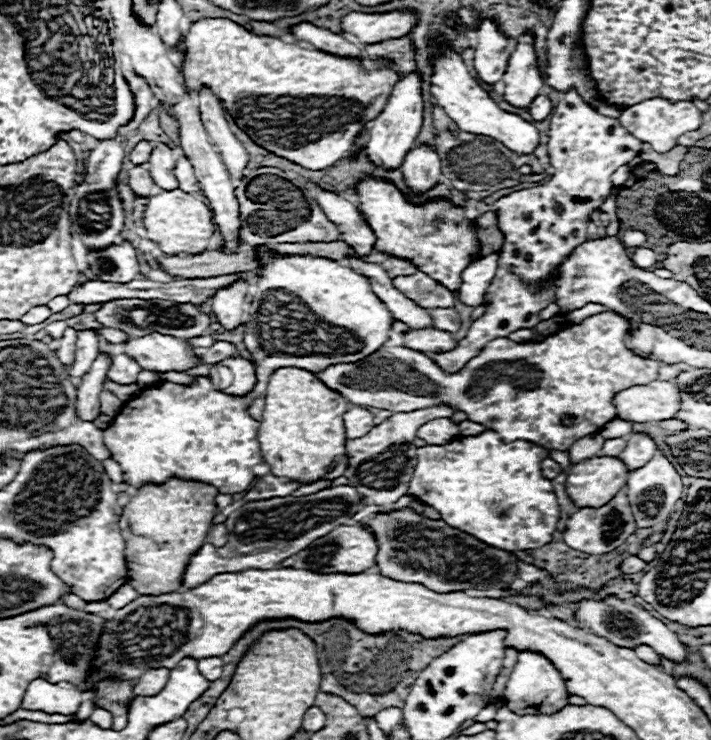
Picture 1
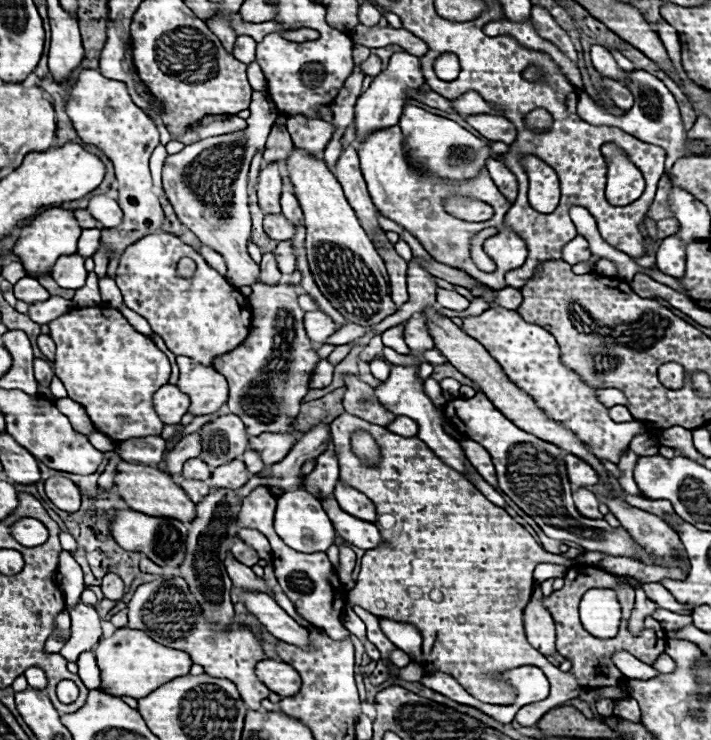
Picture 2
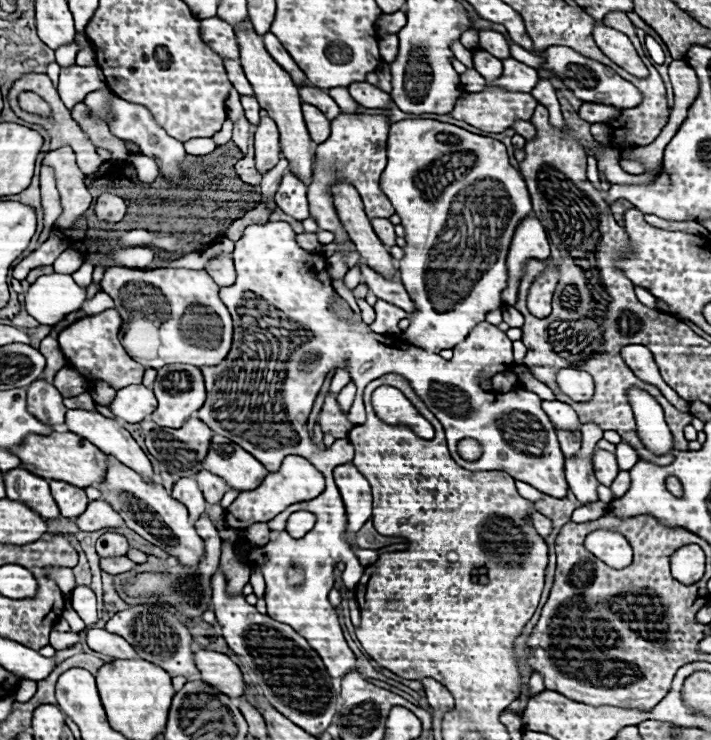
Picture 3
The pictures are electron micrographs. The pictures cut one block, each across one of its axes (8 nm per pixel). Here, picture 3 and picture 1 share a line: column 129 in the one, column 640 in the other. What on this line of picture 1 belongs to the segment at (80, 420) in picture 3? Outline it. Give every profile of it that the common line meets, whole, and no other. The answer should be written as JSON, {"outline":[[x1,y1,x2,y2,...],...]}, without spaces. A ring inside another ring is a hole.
{"outline":[[636,432,636,434,628,436,628,444,620,452,620,458,632,470,632,468,640,468,648,460,652,460,652,456,656,454,656,450,658,450,658,444,654,442,654,438,650,438,650,434]]}

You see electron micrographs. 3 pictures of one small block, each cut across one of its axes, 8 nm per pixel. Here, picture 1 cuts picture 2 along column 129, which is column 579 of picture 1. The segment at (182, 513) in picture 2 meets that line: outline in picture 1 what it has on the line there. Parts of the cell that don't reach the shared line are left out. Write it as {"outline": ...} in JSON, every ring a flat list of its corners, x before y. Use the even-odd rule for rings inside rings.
{"outline":[[616,456,588,458,568,470,566,492,576,506,598,508,626,486,628,474,628,468]]}

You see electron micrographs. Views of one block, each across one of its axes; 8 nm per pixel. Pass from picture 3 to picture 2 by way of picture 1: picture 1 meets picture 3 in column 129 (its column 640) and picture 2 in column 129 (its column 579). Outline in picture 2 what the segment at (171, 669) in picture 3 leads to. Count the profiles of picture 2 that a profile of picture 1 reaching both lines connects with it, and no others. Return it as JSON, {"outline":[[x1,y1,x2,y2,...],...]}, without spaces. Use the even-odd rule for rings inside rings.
{"outline":[[158,578,154,582,138,586,132,600,128,602,128,628,140,628,156,642,188,652,192,662,200,664,208,676,232,680,250,710,262,710,260,700,268,698,270,690,258,680,254,672,256,664,268,658,262,650,260,640,248,630,248,626,238,626,236,622,232,622,232,628,228,632,216,632,204,618,202,608,192,596,184,578]]}

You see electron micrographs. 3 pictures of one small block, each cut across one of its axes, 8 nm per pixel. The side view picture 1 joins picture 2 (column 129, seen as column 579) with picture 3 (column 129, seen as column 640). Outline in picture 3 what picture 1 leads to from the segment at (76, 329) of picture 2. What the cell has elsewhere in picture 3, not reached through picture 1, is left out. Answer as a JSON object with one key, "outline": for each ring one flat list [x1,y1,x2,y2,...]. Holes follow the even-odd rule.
{"outline":[[104,310,102,314,82,318,60,332,60,348,66,360,86,378,86,380,104,380,112,388,120,390,130,384,140,384,144,366,134,362,118,340,118,330,122,326,122,318,116,310]]}

